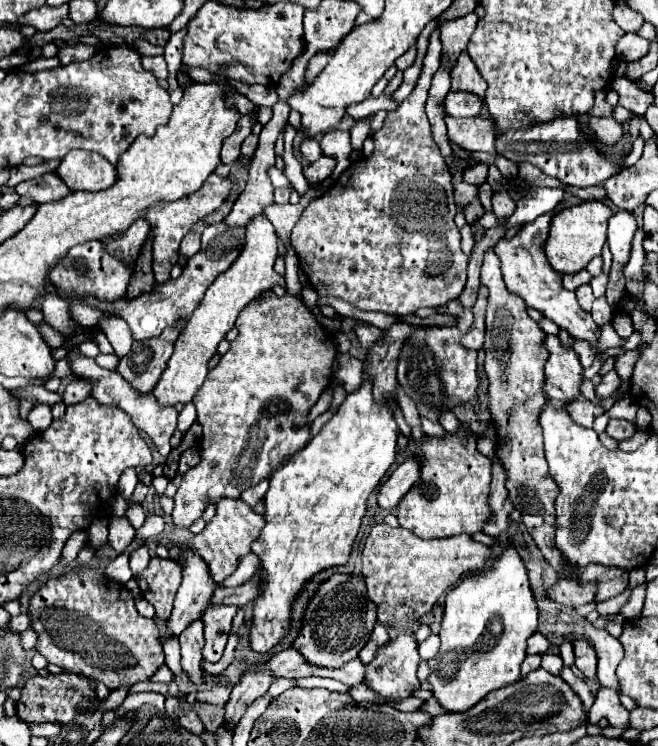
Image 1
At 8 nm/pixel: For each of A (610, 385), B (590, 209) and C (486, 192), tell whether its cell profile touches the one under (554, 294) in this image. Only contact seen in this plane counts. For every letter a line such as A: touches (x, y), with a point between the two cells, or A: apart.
A: apart
B: touches (544, 242)
C: apart

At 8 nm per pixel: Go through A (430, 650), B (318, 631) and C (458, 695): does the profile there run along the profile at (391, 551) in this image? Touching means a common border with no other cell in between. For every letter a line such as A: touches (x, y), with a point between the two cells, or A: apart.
A: apart
B: touches (369, 596)
C: touches (462, 578)

